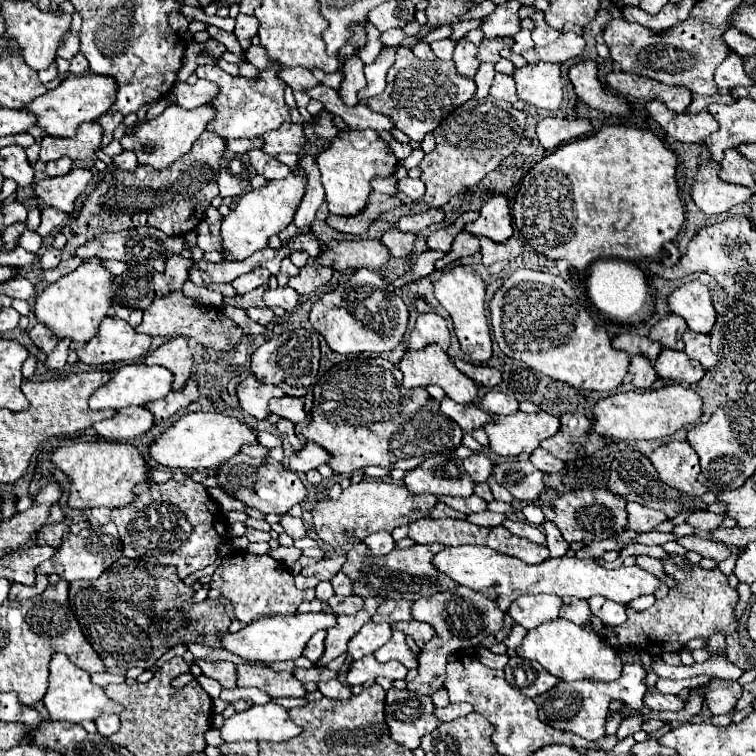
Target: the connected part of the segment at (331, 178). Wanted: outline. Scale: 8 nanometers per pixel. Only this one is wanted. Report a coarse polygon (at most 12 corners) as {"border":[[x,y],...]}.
{"border":[[372,129],[340,131],[316,157],[332,215],[368,207],[398,157]]}

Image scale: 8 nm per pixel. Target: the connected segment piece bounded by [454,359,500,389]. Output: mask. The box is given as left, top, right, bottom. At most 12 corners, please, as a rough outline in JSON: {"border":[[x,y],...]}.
{"border":[[456,359],[458,371],[476,385],[496,387],[500,371]]}

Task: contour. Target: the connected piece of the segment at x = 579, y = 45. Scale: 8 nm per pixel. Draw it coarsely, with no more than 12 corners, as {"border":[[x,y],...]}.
{"border":[[560,33],[548,47],[534,47],[522,57],[566,63],[582,55],[586,43],[576,33]]}

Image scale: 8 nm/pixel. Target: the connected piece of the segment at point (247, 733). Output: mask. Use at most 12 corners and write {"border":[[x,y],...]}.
{"border":[[276,703],[234,713],[226,743],[288,741],[302,733]]}

